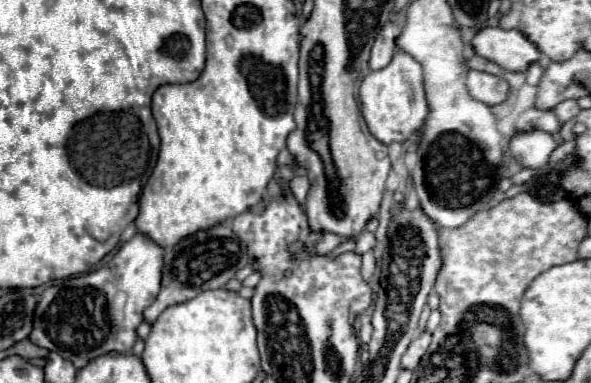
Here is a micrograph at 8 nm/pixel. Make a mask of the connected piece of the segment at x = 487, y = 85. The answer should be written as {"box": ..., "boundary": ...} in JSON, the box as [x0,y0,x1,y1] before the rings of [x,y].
{"box":[468,70,508,106],"boundary":[[[470,70],[468,72],[468,90],[476,100],[480,100],[488,106],[494,106],[506,98],[508,84],[502,76],[492,76],[486,72]]]}

